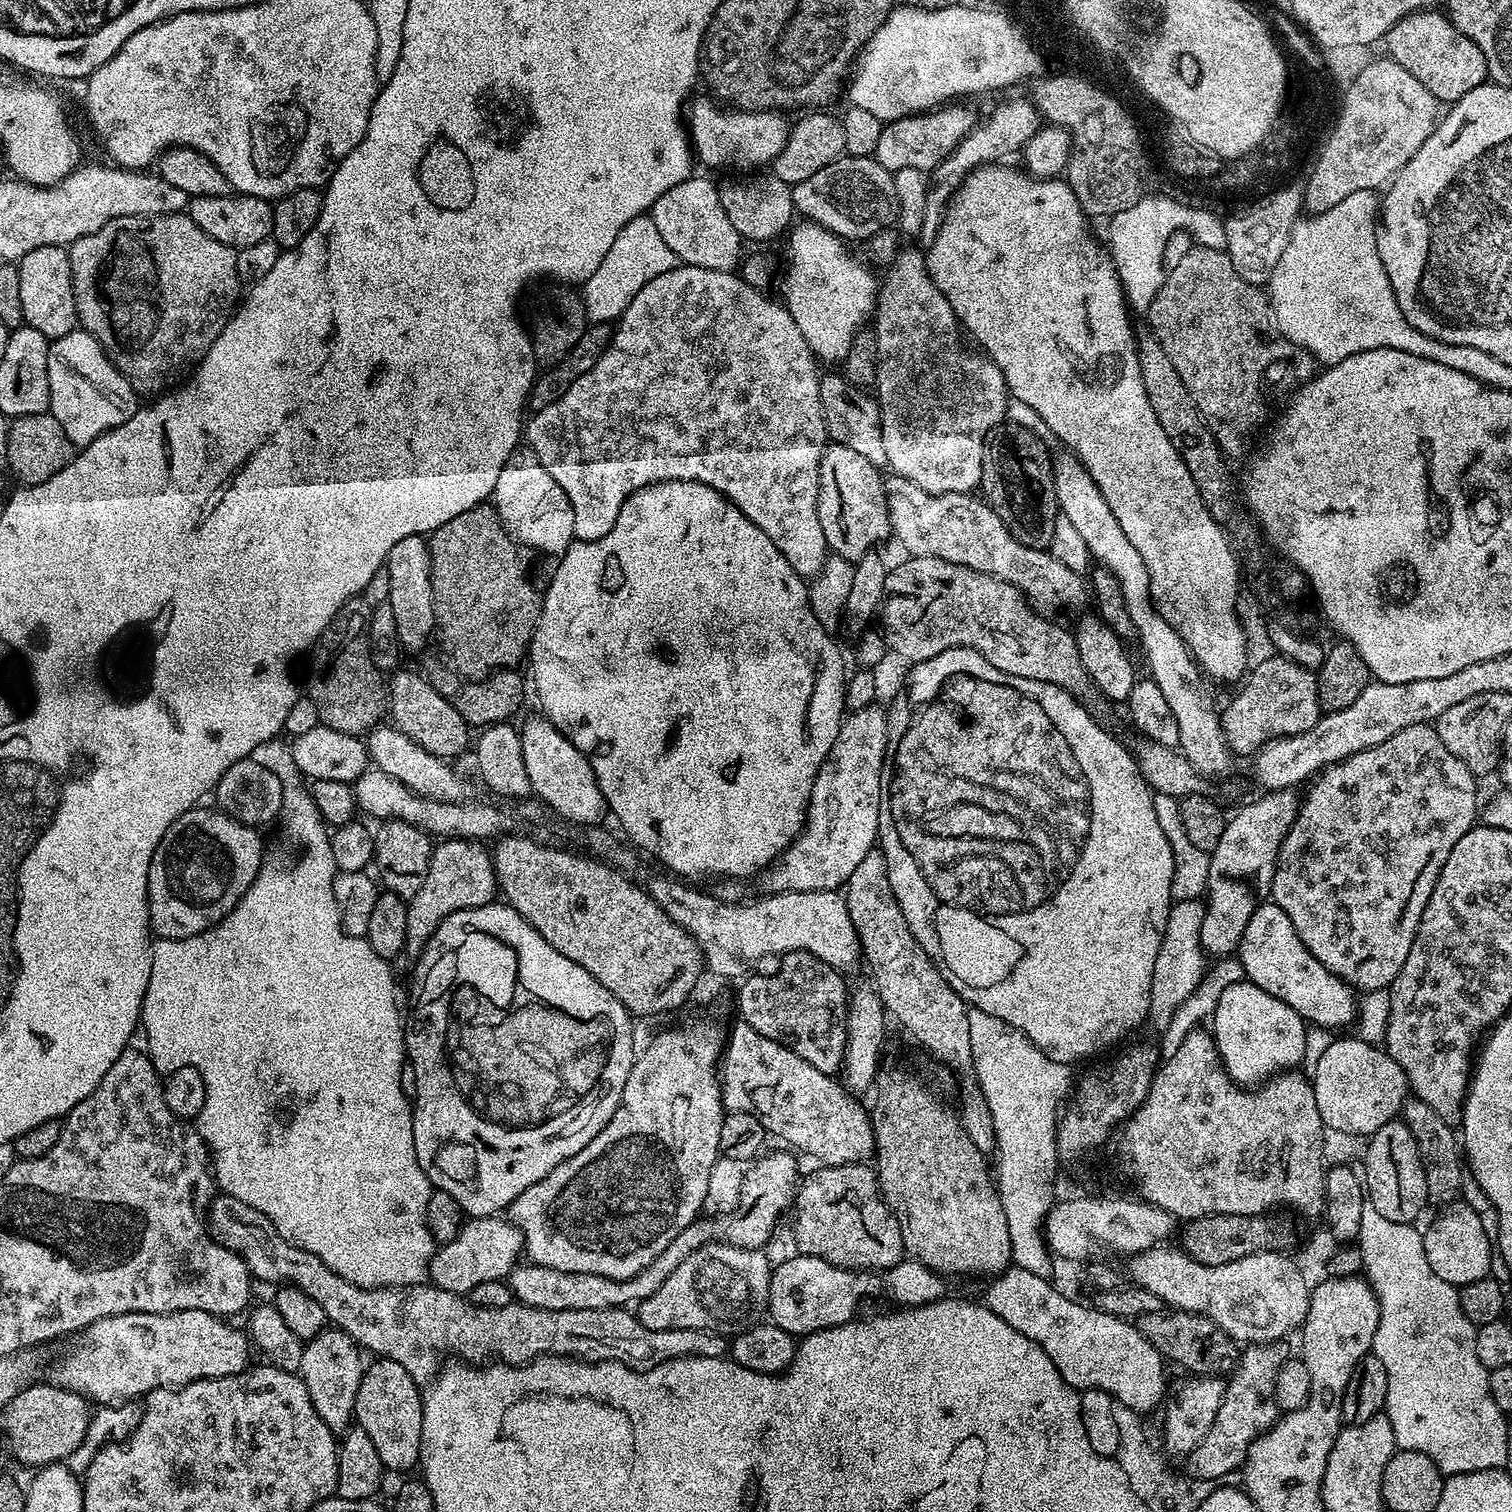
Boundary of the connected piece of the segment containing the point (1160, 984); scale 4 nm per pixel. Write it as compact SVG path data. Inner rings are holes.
M1203 899L1178 900L1173 903L1170 918L1166 918L1166 934L1162 934L1162 946L1158 946L1158 958L1154 961L1154 978L1150 982L1150 1006L1147 1023L1157 1030L1170 1026L1170 1018L1196 993L1197 986L1206 978L1206 953L1202 946L1202 922L1206 904Z

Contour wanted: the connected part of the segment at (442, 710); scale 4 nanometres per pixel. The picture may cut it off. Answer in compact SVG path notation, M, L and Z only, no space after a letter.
M393 671L392 680L390 676L386 684L390 720L392 716L391 723L395 728L406 734L406 738L422 746L422 750L435 756L453 758L452 756L462 755L467 748L469 751L470 726L462 718L462 714L458 714L458 710L454 710L454 706L450 706L450 702L446 702L446 698L438 694L438 690L434 690L434 686L430 686L430 682L426 682L426 678L419 671L400 671Z

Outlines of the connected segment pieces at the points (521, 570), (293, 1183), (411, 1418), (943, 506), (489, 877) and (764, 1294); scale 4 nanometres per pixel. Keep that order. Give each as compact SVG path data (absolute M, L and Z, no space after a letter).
M477 506L458 514L458 518L450 518L450 522L430 533L427 542L432 575L432 605L436 615L435 635L438 640L440 636L440 644L449 656L447 659L451 667L465 678L479 677L480 668L515 669L516 663L527 657L532 631L538 626L540 611L544 609L544 597L541 589L536 589L532 581L532 568L524 557L525 549L509 536L492 506Z
M277 738L270 742L262 742L262 746L254 746L252 751L252 759L264 766L266 770L276 774L281 780L284 787L284 797L282 798L281 810L278 815L278 824L284 827L284 832L288 835L288 840L292 844L297 844L304 851L304 856L297 858L293 864L287 864L284 860L272 860L261 864L260 873L254 878L254 882L246 890L246 894L242 894L242 898L234 906L234 910L230 910L216 924L207 928L206 931L198 933L197 936L190 938L178 938L177 940L153 939L152 942L152 965L150 966L150 982L146 986L146 994L144 995L144 1005L140 1011L140 1024L142 1025L142 1036L148 1039L146 1051L152 1065L157 1072L167 1074L174 1070L182 1070L183 1068L193 1068L198 1070L198 1074L202 1074L202 1082L206 1082L206 1102L202 1106L198 1117L198 1131L206 1142L208 1151L212 1154L212 1170L214 1179L218 1185L219 1191L224 1194L230 1194L239 1200L247 1200L250 1206L259 1208L262 1214L266 1214L266 1218L270 1218L270 1222L274 1222L274 1226L278 1230L278 1234L282 1234L282 1238L286 1238L294 1246L298 1246L302 1250L310 1250L310 1254L318 1254L318 1258L322 1258L322 1262L326 1262L326 1266L330 1266L330 1270L334 1270L334 1274L338 1274L342 1278L346 1278L346 1282L354 1282L363 1288L406 1288L414 1284L425 1283L429 1279L430 1269L432 1267L432 1254L434 1251L434 1241L430 1230L428 1229L428 1219L426 1218L426 1206L430 1202L433 1194L432 1183L426 1178L426 1174L422 1170L422 1166L418 1166L418 1154L414 1154L414 1126L412 1125L412 1106L413 1101L404 1093L404 1076L406 1080L406 1053L404 1051L404 1029L402 1023L402 1012L400 1016L400 1008L396 1005L396 983L397 977L393 975L389 961L382 959L378 954L374 954L374 950L368 945L367 939L362 936L351 936L344 932L344 927L340 921L338 914L338 902L334 902L334 878L337 874L337 866L334 862L334 855L331 854L330 828L323 817L320 816L318 806L312 801L309 789L302 783L302 777L298 766L294 766L294 754L291 747L287 743L283 744L283 739Z
M373 1359L362 1374L354 1410L356 1411L355 1423L358 1428L360 1424L361 1428L359 1431L374 1444L382 1464L389 1473L408 1472L412 1467L415 1469L419 1465L422 1426L424 1425L424 1398L421 1385L416 1384L414 1378L410 1378L410 1374L406 1374L404 1367L398 1366L398 1362L393 1360Z
M895 474L889 475L886 480L886 491L888 493L888 513L892 523L892 536L902 547L908 556L933 556L942 558L946 562L954 562L958 566L966 566L975 572L990 574L1000 580L1010 582L1023 594L1033 610L1039 616L1049 618L1059 617L1059 612L1068 612L1071 608L1080 608L1084 603L1089 603L1090 592L1082 581L1081 573L1062 566L1058 558L1054 558L1052 553L1043 548L1031 548L1022 546L1006 530L1002 518L994 514L994 510L983 499L975 495L963 492L962 494L930 494L922 490L922 486L914 486L906 478Z
M441 839L433 847L422 890L418 890L418 894L414 894L411 900L407 901L406 942L403 952L408 954L413 962L418 960L436 932L436 927L445 918L455 912L491 904L497 896L498 885L491 851L483 843L474 840Z
M713 1242L704 1244L694 1254L687 1256L650 1294L650 1298L635 1305L634 1315L646 1330L702 1330L703 1332L718 1332L735 1334L744 1332L753 1324L761 1323L768 1312L768 1291L770 1278L774 1267L773 1261L768 1261L767 1251L759 1248L739 1248L733 1244Z

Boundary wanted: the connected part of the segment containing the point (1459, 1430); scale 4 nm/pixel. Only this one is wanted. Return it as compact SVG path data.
M1362 1206L1362 1218L1364 1222L1364 1240L1358 1244L1362 1250L1364 1259L1363 1275L1371 1284L1374 1294L1380 1303L1380 1317L1378 1318L1378 1330L1374 1334L1371 1355L1376 1356L1386 1368L1386 1378L1388 1379L1388 1393L1384 1403L1386 1414L1390 1418L1390 1426L1394 1426L1394 1438L1396 1439L1397 1449L1405 1452L1421 1452L1426 1454L1438 1466L1438 1470L1444 1473L1445 1477L1457 1476L1458 1474L1470 1474L1474 1470L1494 1470L1495 1468L1504 1468L1507 1462L1507 1434L1510 1431L1508 1425L1509 1417L1494 1402L1490 1394L1490 1382L1488 1381L1489 1369L1478 1362L1478 1346L1476 1345L1477 1325L1466 1318L1464 1307L1460 1304L1460 1294L1455 1284L1442 1282L1434 1270L1430 1270L1430 1262L1426 1262L1426 1246L1421 1229L1412 1224L1399 1224L1390 1222L1390 1218L1376 1216L1376 1211L1372 1208Z

